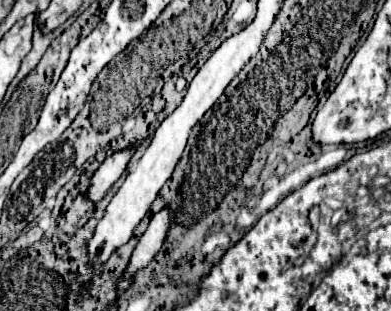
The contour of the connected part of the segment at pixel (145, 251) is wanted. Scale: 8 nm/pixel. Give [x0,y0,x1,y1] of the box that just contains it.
[119,209,171,291]

